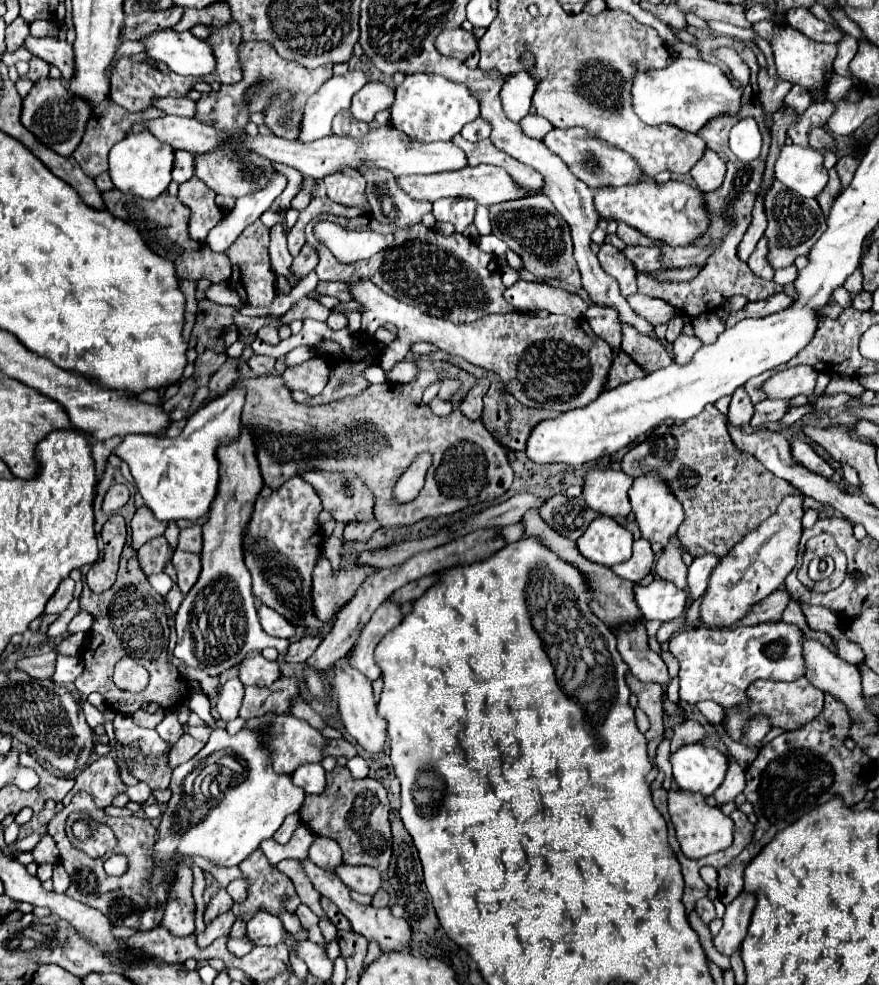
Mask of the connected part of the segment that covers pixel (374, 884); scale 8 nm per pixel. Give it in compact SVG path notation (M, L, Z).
M339 866L335 874L343 880L343 884L359 894L373 896L381 886L381 874L373 866Z

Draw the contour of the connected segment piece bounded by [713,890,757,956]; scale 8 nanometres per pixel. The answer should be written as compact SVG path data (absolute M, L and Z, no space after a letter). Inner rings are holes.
M741 890L739 896L727 904L725 916L723 916L723 928L713 938L713 944L719 952L729 956L731 952L739 950L739 946L747 934L755 902L757 902L755 894Z

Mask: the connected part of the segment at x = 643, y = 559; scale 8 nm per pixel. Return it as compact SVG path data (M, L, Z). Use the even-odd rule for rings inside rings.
M641 538L641 540L633 542L633 556L623 564L615 564L611 570L615 570L615 574L619 574L621 578L639 582L651 572L653 560L655 558L653 558L653 550L651 550L649 542Z

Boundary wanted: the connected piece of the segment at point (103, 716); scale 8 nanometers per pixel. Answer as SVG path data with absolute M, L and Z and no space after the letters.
M83 702L81 708L83 708L83 714L85 714L87 724L89 724L91 728L95 728L97 724L105 724L107 720L113 720L113 718L115 718L115 712L113 712L111 708L109 708L107 712L99 712L99 710L93 708L89 702Z

